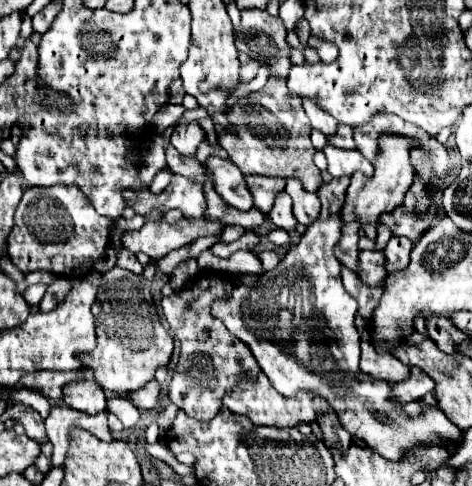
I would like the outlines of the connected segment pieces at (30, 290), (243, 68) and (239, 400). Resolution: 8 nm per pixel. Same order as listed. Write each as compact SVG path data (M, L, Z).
M36 284L29 286L23 293L24 299L30 307L39 305L41 302L47 287L42 284Z
M238 54L240 56L240 82L250 82L252 78L256 78L256 72L260 68L260 64L252 58L248 58L246 54Z
M260 374L252 384L250 382L240 382L236 384L232 390L226 392L226 396L222 398L224 406L228 406L234 414L242 414L248 416L256 426L276 426L276 428L294 428L300 422L310 422L314 418L318 418L320 410L324 410L324 400L314 392L301 391L296 398L284 398L282 394L278 394L270 380Z

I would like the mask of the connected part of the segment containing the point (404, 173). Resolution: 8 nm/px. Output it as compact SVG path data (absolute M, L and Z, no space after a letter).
M384 134L380 138L380 158L376 158L372 162L374 166L374 176L366 178L364 174L356 172L352 174L348 192L346 192L346 204L340 212L344 222L368 222L368 224L376 224L380 214L394 210L402 200L406 190L410 188L412 180L414 180L414 168L410 162L410 152L412 148L418 148L420 140L410 138L410 136L396 136L396 134Z

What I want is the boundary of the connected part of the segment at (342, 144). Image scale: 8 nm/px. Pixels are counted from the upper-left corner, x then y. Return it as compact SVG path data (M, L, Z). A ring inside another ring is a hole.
M338 124L336 132L332 136L326 136L326 140L332 144L332 146L338 146L338 148L346 148L346 150L352 150L356 144L352 140L352 134L350 134L350 128L344 128L344 124Z

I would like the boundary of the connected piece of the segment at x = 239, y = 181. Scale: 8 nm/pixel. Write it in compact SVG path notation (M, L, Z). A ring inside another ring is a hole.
M210 156L204 162L206 170L214 176L214 190L222 196L222 200L236 210L252 208L252 194L246 188L244 174L232 160L222 160L218 156Z

